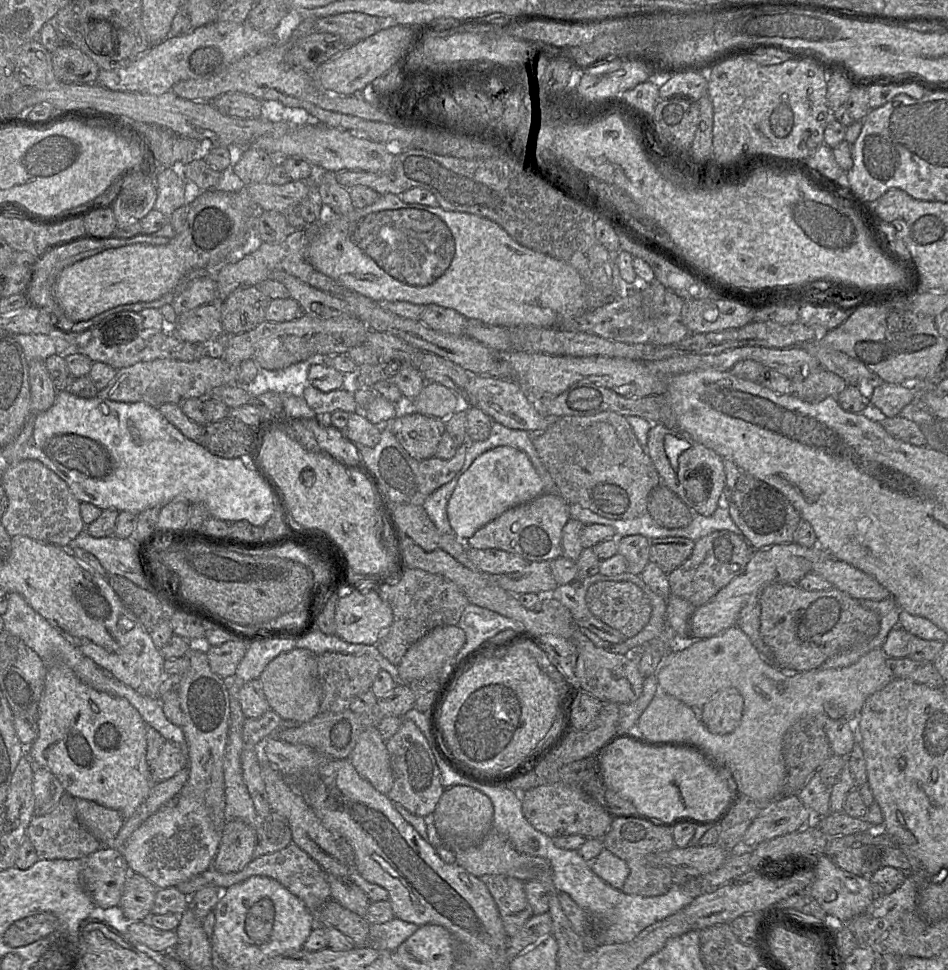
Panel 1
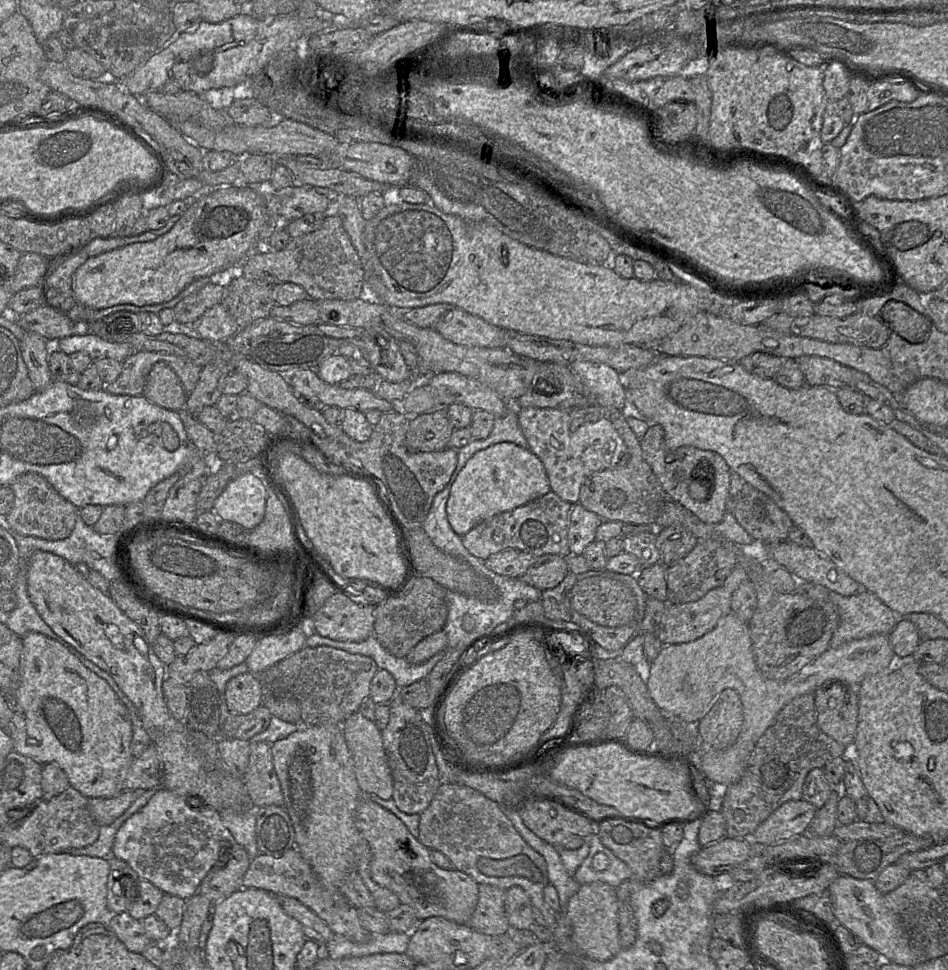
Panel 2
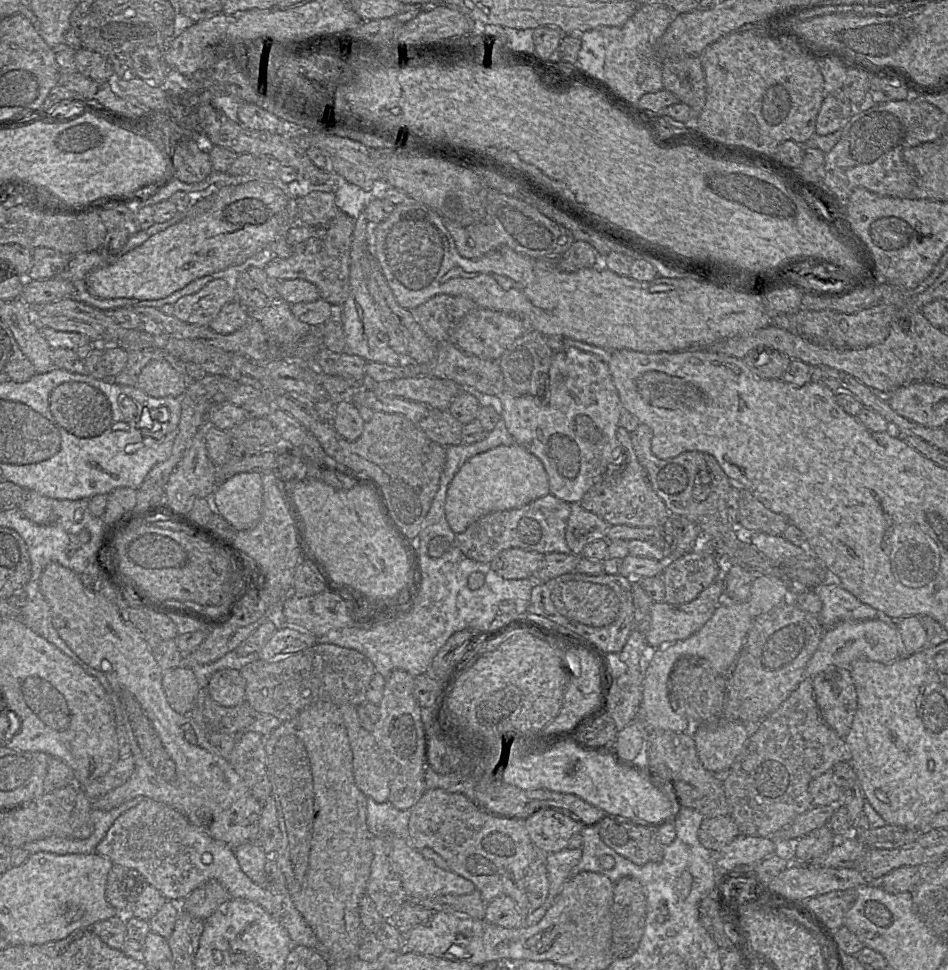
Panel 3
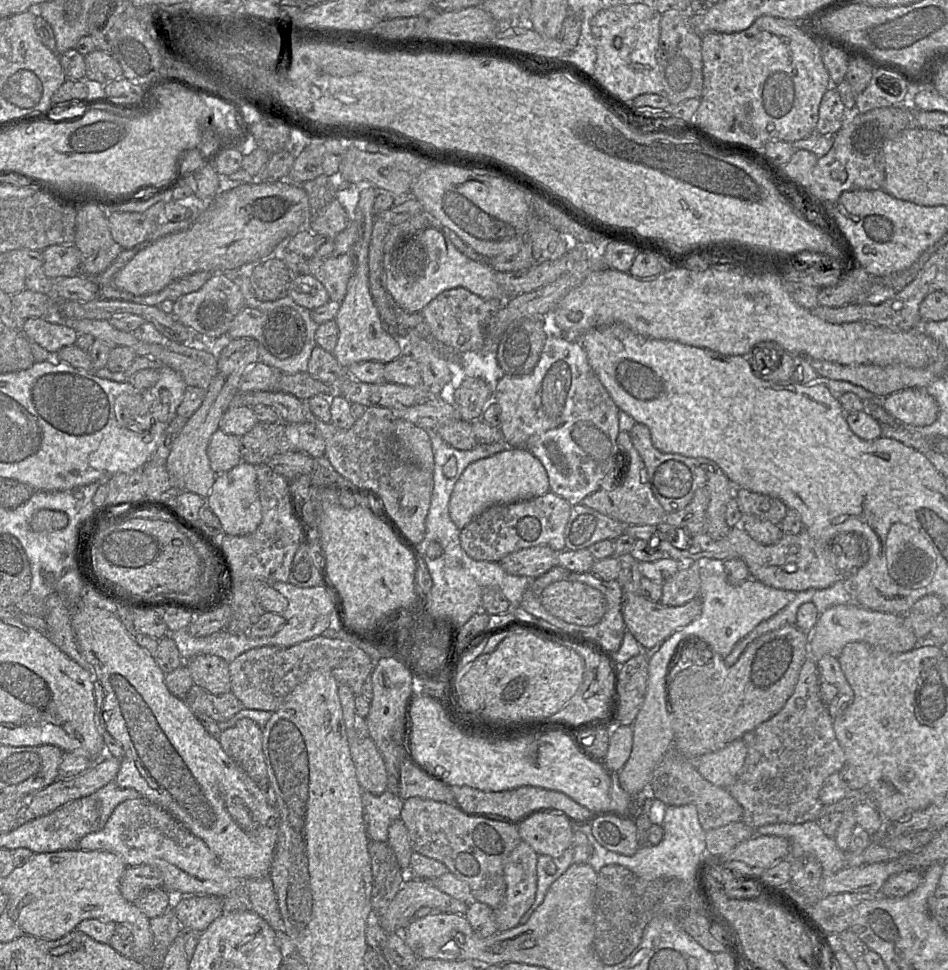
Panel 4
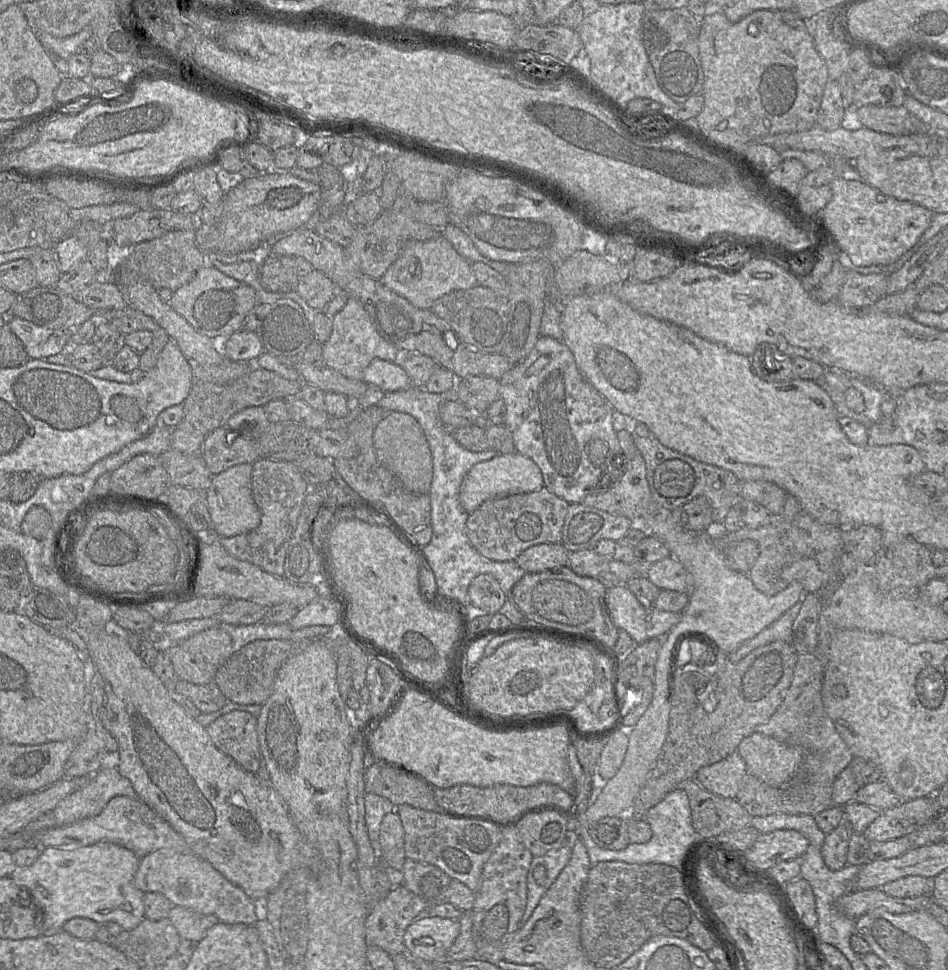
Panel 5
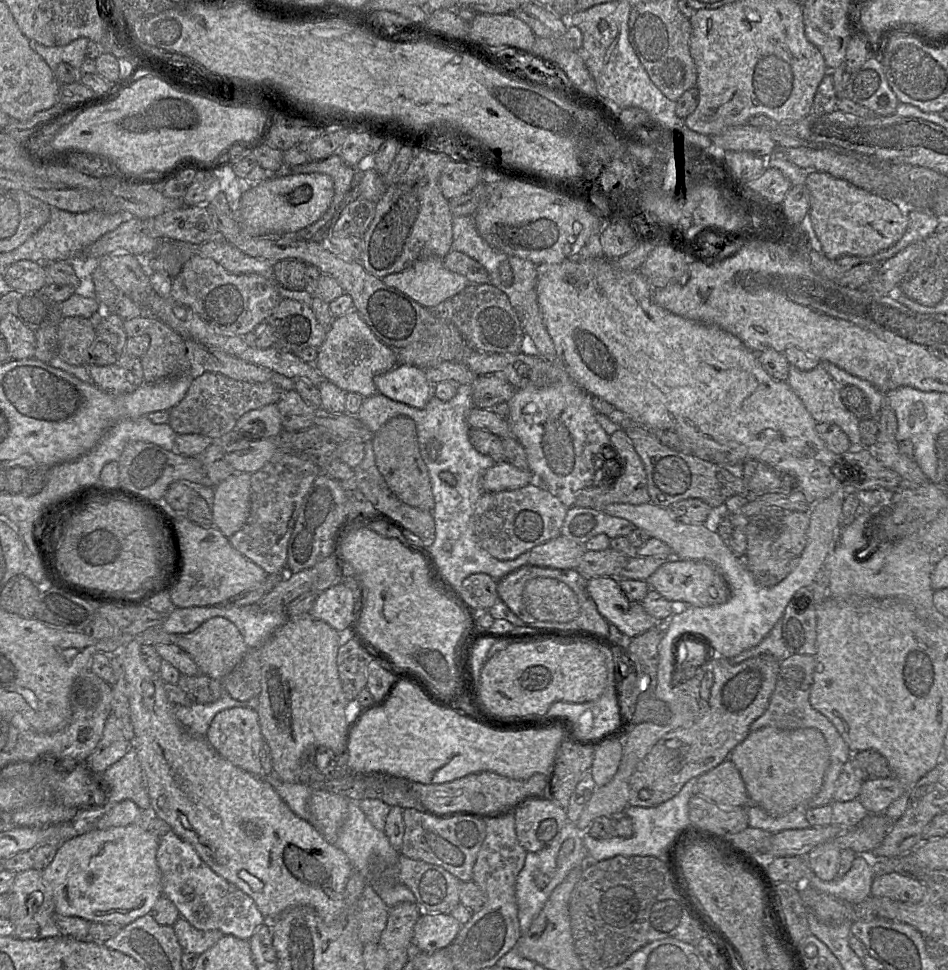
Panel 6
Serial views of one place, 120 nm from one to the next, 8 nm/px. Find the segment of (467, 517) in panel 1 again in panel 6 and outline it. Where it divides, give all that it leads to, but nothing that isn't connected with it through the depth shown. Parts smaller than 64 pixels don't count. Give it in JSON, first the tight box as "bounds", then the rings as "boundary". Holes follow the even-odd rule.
{"bounds":[483,461,534,492],"boundary":[[[508,461],[495,463],[483,475],[483,489],[486,492],[516,490],[534,482],[530,470],[521,470]]]}

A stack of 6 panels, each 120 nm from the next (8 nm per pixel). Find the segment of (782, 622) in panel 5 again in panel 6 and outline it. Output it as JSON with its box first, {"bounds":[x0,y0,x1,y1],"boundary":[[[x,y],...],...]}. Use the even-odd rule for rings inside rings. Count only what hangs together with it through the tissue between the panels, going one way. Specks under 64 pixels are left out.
{"bounds":[729,617,789,665],"boundary":[[[782,617],[759,644],[730,658],[729,662],[731,665],[738,665],[747,659],[762,655],[770,655],[779,661],[789,656],[782,638]]]}

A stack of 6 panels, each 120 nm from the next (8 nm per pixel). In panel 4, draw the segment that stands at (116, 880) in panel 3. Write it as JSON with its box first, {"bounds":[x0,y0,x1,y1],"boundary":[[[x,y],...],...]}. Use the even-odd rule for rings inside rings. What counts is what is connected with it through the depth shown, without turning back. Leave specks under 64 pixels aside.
{"bounds":[120,865,163,903],"boundary":[[[151,865],[128,866],[120,879],[120,892],[132,903],[155,888],[163,888],[163,877],[160,871]]]}

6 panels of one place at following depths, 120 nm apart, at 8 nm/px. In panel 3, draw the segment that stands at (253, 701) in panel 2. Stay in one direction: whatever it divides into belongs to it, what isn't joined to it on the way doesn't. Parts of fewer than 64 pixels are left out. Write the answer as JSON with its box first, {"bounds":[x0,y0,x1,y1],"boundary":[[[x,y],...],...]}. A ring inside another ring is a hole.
{"bounds":[208,669,246,707],"boundary":[[[235,669],[215,672],[208,683],[211,698],[223,707],[235,707],[246,701],[246,682]]]}

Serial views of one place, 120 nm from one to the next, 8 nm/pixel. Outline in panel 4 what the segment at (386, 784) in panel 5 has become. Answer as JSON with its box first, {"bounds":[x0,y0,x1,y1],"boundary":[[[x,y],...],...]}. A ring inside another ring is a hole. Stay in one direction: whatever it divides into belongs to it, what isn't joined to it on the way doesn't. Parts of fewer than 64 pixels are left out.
{"bounds":[398,759,455,805],"boundary":[[[406,759],[400,767],[398,797],[403,801],[419,797],[449,805],[455,804],[450,786],[428,775],[410,759]]]}

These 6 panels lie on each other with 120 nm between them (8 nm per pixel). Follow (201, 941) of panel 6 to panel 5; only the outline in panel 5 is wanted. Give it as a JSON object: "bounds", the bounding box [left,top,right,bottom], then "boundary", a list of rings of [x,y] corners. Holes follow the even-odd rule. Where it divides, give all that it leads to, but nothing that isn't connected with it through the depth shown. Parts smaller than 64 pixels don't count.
{"bounds":[167,905,219,942],"boundary":[[[174,905],[167,917],[177,929],[181,939],[199,942],[208,929],[219,920],[215,915],[202,915],[185,907]]]}

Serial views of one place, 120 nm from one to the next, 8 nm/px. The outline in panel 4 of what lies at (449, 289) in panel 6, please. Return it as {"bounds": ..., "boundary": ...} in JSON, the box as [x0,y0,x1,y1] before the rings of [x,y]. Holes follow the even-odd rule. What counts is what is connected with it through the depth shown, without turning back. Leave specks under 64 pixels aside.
{"bounds":[383,211,505,312],"boundary":[[[426,211],[390,226],[384,238],[383,266],[386,288],[396,304],[408,312],[421,312],[437,295],[456,287],[466,288],[485,299],[495,298],[505,301],[505,289],[496,282],[497,271],[486,261],[473,261],[460,252],[442,231],[442,227],[443,225]]]}

